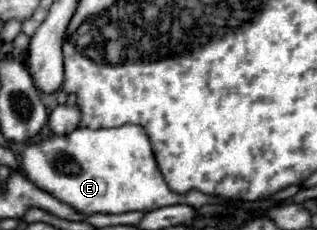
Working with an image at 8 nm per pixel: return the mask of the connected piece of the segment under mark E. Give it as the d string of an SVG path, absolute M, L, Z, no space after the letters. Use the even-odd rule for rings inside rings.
M124 124L124 126L118 126L118 128L100 128L100 130L76 128L74 132L70 132L70 134L66 134L66 136L50 136L48 140L28 144L26 150L24 150L24 154L22 154L22 158L24 158L22 164L24 164L24 170L26 170L28 178L30 178L30 182L34 182L34 184L40 186L42 190L50 192L50 194L56 196L58 200L62 200L62 202L74 206L76 210L80 210L80 212L84 212L84 214L96 214L96 212L100 212L100 214L122 214L122 212L134 212L134 210L136 210L136 212L150 212L150 210L156 210L156 208L162 208L162 206L172 206L172 204L188 204L188 206L200 208L202 204L222 204L226 202L236 204L240 202L240 200L225 200L215 196L200 194L200 192L188 192L188 194L184 194L184 196L174 194L174 192L166 186L166 182L164 182L164 178L162 178L162 174L160 174L160 170L158 170L158 166L156 166L156 160L154 160L154 154L152 154L152 148L150 148L150 140L148 140L146 132L144 132L140 126L134 126L134 124Z

